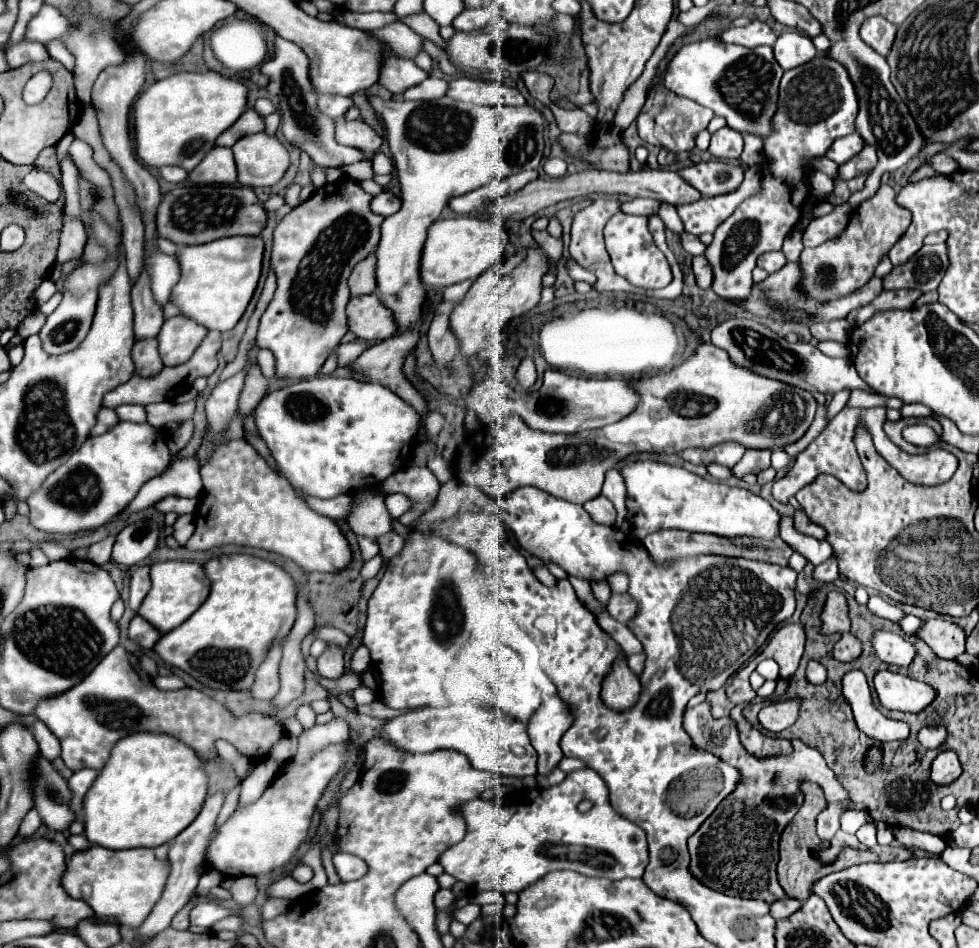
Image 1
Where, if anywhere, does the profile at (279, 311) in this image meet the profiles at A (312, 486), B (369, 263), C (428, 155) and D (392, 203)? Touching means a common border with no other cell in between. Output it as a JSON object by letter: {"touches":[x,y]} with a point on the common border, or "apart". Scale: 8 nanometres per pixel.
{"A":{"touches":[304,379]},"B":{"touches":[352,270]},"C":{"touches":[380,234]},"D":{"touches":[373,211]}}

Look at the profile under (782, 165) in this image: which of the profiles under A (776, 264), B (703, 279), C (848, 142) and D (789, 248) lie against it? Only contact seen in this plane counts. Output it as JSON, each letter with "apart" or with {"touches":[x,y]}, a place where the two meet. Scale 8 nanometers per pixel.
{"A":{"touches":[765,252]},"B":{"touches":[711,269]},"C":{"touches":[835,139]},"D":{"touches":[785,238]}}

